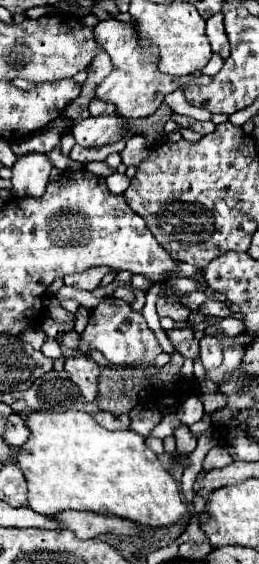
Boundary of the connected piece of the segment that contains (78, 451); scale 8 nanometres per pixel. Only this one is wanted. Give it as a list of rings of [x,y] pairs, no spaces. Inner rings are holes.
[[[40,410],[26,418],[32,430],[16,464],[28,480],[30,508],[52,516],[62,510],[112,514],[140,526],[162,528],[188,518],[178,482],[132,430],[110,432],[80,410]]]

